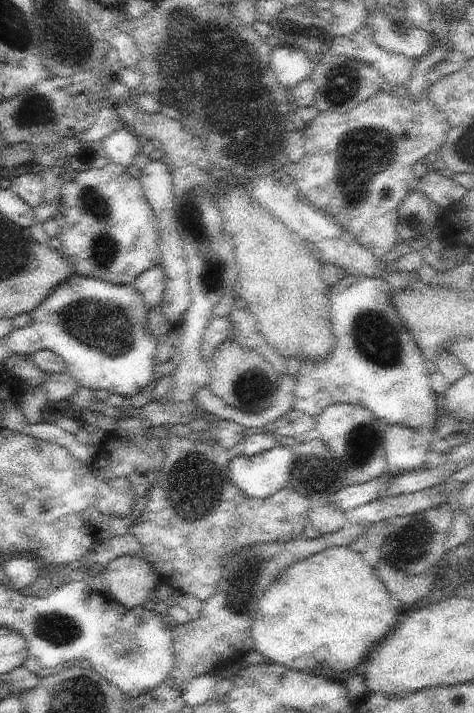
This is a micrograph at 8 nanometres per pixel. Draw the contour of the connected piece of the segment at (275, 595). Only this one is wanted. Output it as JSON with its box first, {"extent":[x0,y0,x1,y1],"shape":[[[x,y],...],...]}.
{"extent":[251,545,402,674],"shape":[[[350,545],[333,546],[294,563],[276,578],[260,599],[251,634],[255,650],[269,662],[299,671],[327,668],[342,674],[365,662],[372,644],[391,633],[399,625],[402,616],[375,567]]]}

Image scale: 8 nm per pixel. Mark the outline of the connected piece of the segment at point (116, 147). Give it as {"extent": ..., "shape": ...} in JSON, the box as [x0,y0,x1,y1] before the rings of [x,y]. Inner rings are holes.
{"extent":[101,126,142,167],"shape":[[[124,126],[107,136],[101,143],[110,162],[129,167],[136,164],[142,142]]]}

